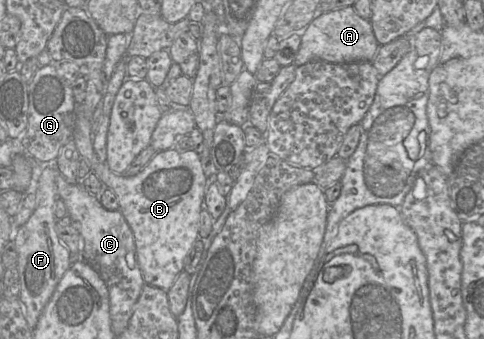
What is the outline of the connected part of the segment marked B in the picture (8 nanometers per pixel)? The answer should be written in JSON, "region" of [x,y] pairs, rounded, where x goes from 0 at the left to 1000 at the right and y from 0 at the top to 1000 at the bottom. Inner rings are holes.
{"region":[[[157,310],[157,363],[151,413],[169,469],[178,472],[194,510],[217,552],[242,578],[246,622],[271,673],[279,708],[283,767],[302,838],[347,858],[362,823],[380,799],[382,761],[411,705],[411,649],[417,602],[430,549],[411,454],[403,445],[372,448],[362,437],[324,448],[310,478],[281,516],[262,522],[233,507],[217,478],[209,478],[192,437],[188,357],[176,342],[176,310]]]}

